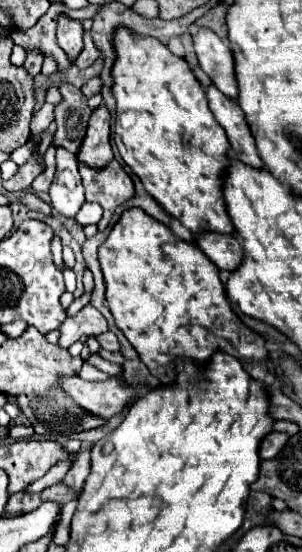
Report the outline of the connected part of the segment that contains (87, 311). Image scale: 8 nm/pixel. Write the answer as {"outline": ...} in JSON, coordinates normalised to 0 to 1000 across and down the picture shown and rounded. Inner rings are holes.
{"outline":[[[285,553],[245,574],[219,574],[219,582],[205,585],[205,592],[192,600],[199,600],[192,629],[225,632],[272,607],[291,607],[291,611],[331,607],[331,603],[351,603],[358,592],[351,592],[351,582],[344,582],[338,567],[318,556]]]}

